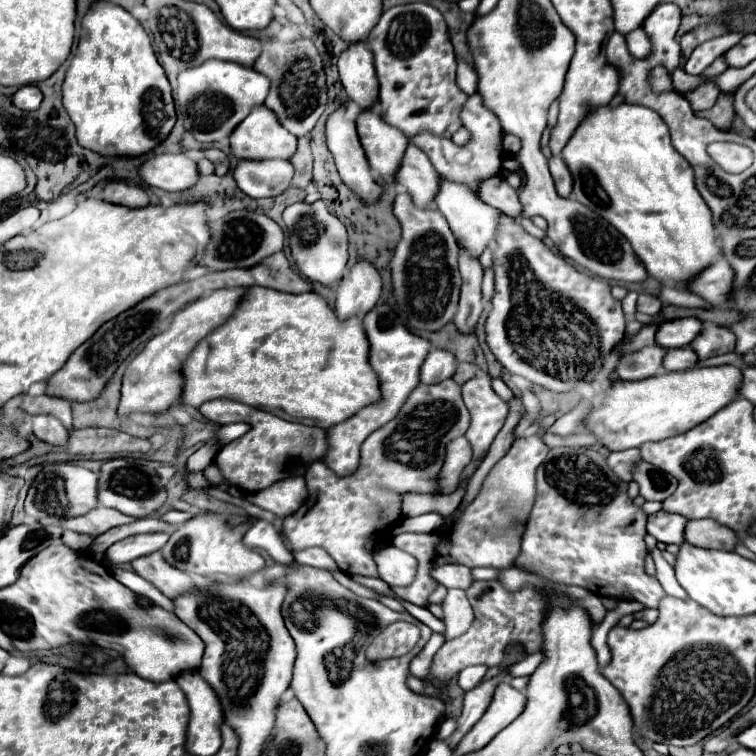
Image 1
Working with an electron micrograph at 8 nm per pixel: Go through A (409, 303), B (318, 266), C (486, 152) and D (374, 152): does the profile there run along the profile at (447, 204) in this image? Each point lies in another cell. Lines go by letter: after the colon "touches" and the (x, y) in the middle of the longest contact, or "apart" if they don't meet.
A: touches (447, 222)
B: apart
C: touches (458, 181)
D: apart

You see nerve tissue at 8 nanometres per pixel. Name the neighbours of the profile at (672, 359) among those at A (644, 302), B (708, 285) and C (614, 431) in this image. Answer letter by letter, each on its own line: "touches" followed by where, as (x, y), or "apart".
A: apart
B: apart
C: touches (679, 370)

